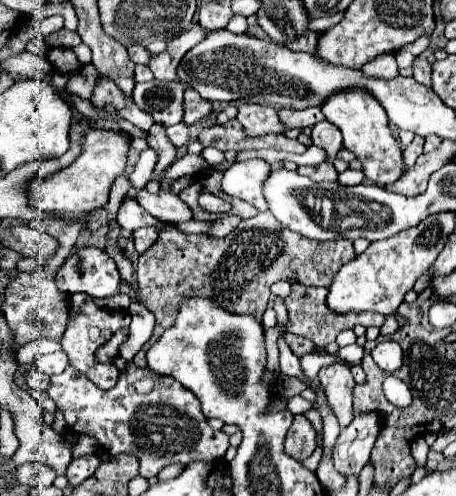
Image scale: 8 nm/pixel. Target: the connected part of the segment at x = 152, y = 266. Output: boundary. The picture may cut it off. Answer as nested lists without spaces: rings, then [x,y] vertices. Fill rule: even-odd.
[[[243,220],[229,236],[225,238],[211,238],[207,234],[185,234],[175,226],[165,226],[165,230],[159,234],[157,242],[139,256],[137,262],[137,270],[135,270],[135,280],[141,292],[141,298],[147,306],[147,310],[151,310],[157,318],[155,322],[155,330],[153,336],[149,338],[149,342],[135,354],[133,362],[139,368],[147,368],[147,350],[161,338],[161,334],[173,326],[177,312],[179,312],[179,304],[187,298],[193,296],[205,296],[211,302],[227,302],[223,306],[223,310],[227,310],[229,314],[253,314],[257,318],[257,322],[261,322],[261,316],[267,308],[271,290],[269,286],[277,280],[287,280],[291,282],[293,278],[297,278],[299,282],[307,284],[307,286],[329,286],[335,278],[335,274],[341,270],[343,264],[347,264],[349,260],[355,258],[355,250],[353,250],[353,242],[351,240],[337,240],[337,242],[317,242],[317,240],[309,240],[309,238],[255,238],[255,232],[249,232],[249,220]]]

